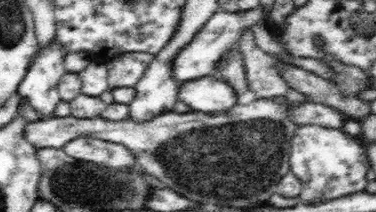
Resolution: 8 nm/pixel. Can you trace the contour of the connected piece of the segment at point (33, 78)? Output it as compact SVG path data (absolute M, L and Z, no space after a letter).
M57 39L50 43L35 57L29 65L26 78L19 85L17 93L28 97L29 104L40 113L41 118L54 116L54 109L61 100L58 85L64 70L62 46Z

